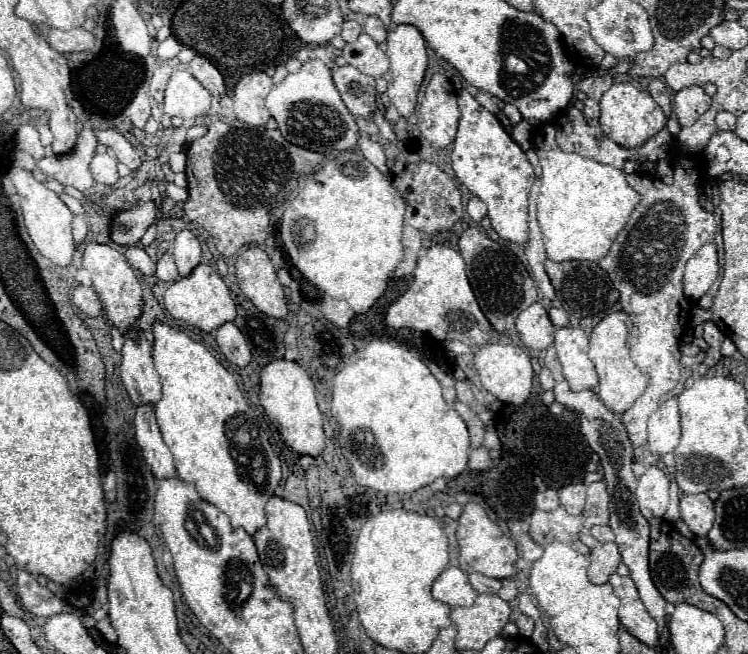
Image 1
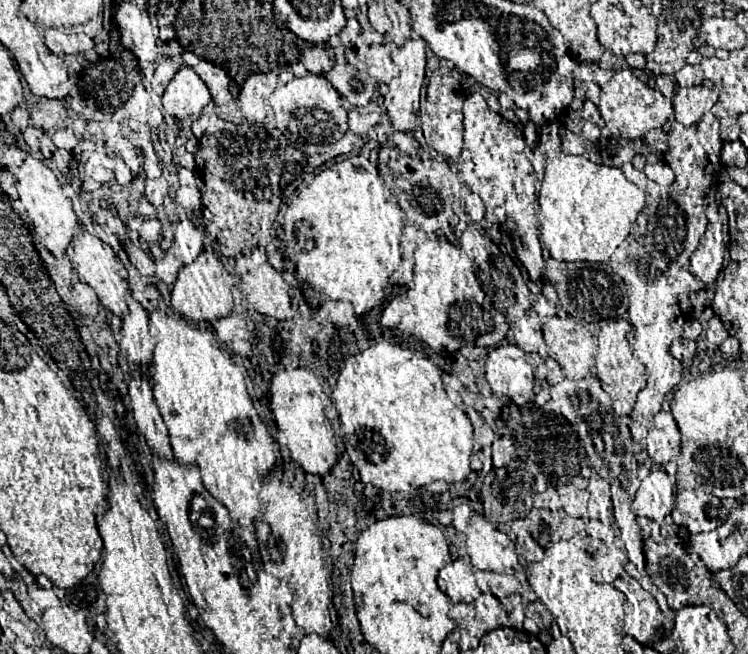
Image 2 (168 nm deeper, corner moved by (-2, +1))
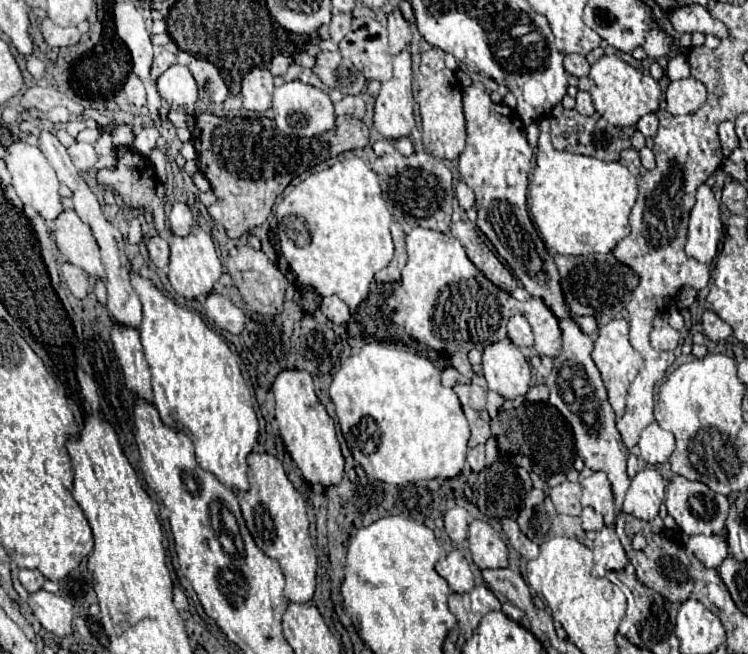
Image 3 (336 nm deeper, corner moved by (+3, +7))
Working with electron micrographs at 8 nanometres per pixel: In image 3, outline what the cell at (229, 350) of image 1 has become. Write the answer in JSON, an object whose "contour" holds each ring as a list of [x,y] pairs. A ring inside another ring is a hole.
{"contour":[[[217,292],[207,294],[205,300],[205,314],[207,318],[219,326],[221,330],[227,330],[231,334],[241,334],[245,328],[245,314],[241,308],[233,306],[233,302]]]}

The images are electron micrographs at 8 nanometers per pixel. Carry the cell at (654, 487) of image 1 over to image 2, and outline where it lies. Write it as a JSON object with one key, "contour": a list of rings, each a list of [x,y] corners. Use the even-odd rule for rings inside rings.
{"contour":[[[650,470],[640,482],[636,496],[632,500],[632,510],[638,518],[650,518],[660,522],[672,510],[672,482],[666,478],[664,470]]]}

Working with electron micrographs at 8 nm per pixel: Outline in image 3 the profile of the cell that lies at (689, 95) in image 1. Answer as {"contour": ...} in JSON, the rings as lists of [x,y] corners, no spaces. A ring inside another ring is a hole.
{"contour":[[[683,78],[669,84],[665,92],[667,110],[671,114],[691,114],[703,106],[707,88],[695,78]]]}

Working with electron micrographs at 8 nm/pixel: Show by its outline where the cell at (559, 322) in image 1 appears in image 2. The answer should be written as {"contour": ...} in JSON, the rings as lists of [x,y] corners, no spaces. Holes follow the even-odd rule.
{"contour":[[[538,298],[534,304],[532,304],[532,312],[536,312],[540,316],[542,322],[546,322],[548,318],[552,318],[556,314],[556,304],[546,300],[546,298]]]}

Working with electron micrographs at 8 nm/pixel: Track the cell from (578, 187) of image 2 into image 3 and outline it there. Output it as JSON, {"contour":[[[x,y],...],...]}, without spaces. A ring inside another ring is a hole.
{"contour":[[[539,120],[539,148],[537,148],[537,166],[529,180],[529,210],[535,218],[535,226],[543,238],[543,242],[559,254],[607,254],[611,252],[625,236],[629,236],[631,228],[627,216],[637,198],[637,180],[621,162],[603,162],[591,156],[559,152],[551,146],[549,138],[549,120]]]}

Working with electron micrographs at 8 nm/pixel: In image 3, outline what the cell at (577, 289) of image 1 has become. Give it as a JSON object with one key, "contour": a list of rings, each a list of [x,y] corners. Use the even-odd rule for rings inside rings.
{"contour":[[[611,252],[609,254],[587,254],[587,256],[555,256],[561,286],[571,306],[571,312],[577,316],[595,316],[595,318],[611,318],[619,314],[627,302],[633,298],[633,290],[639,284],[639,276],[635,270],[619,262]]]}

